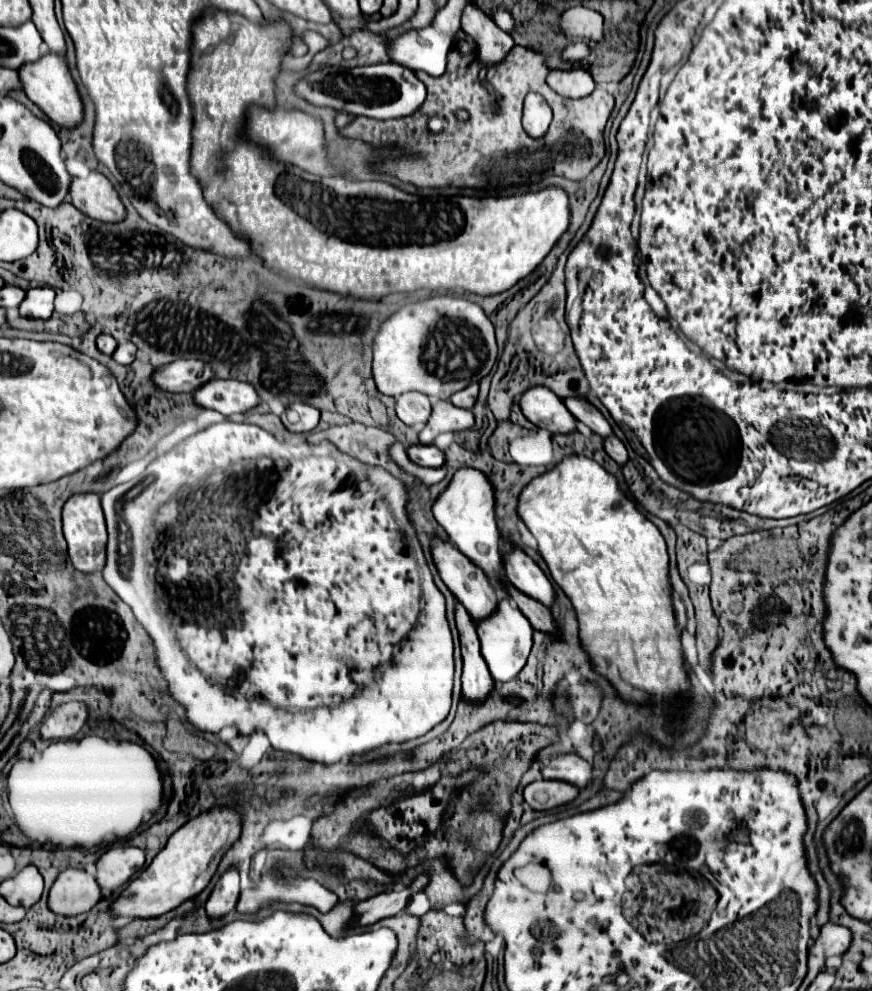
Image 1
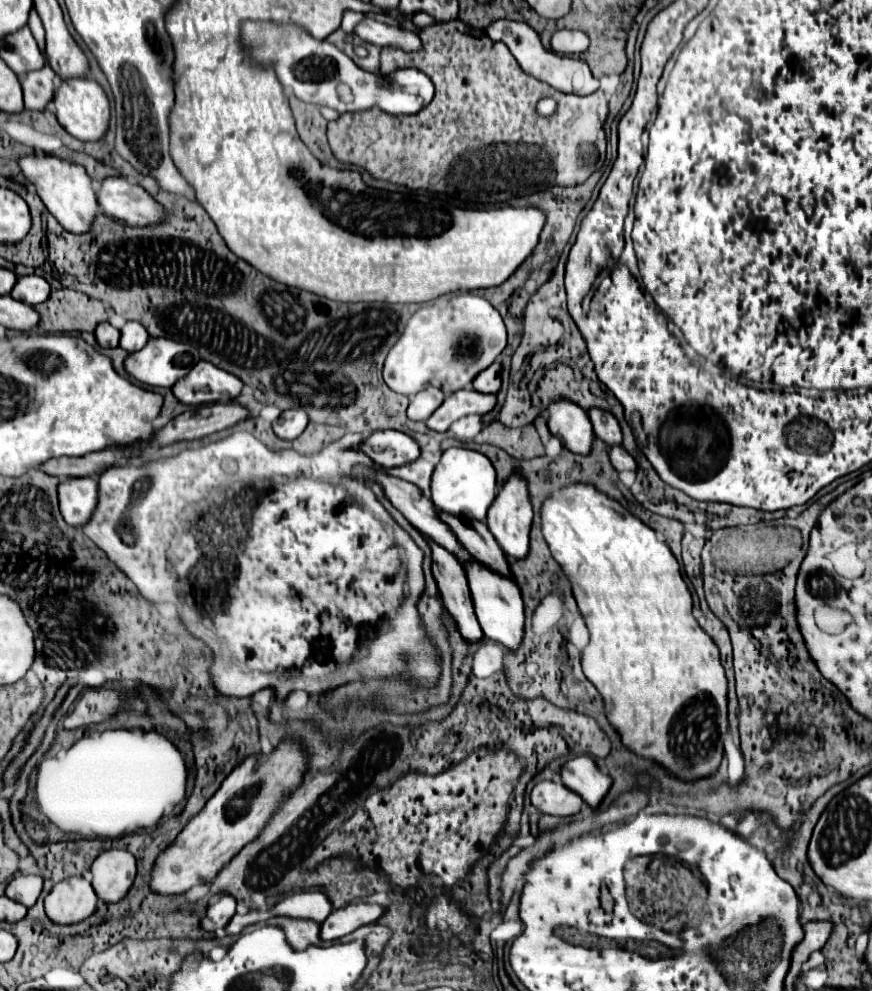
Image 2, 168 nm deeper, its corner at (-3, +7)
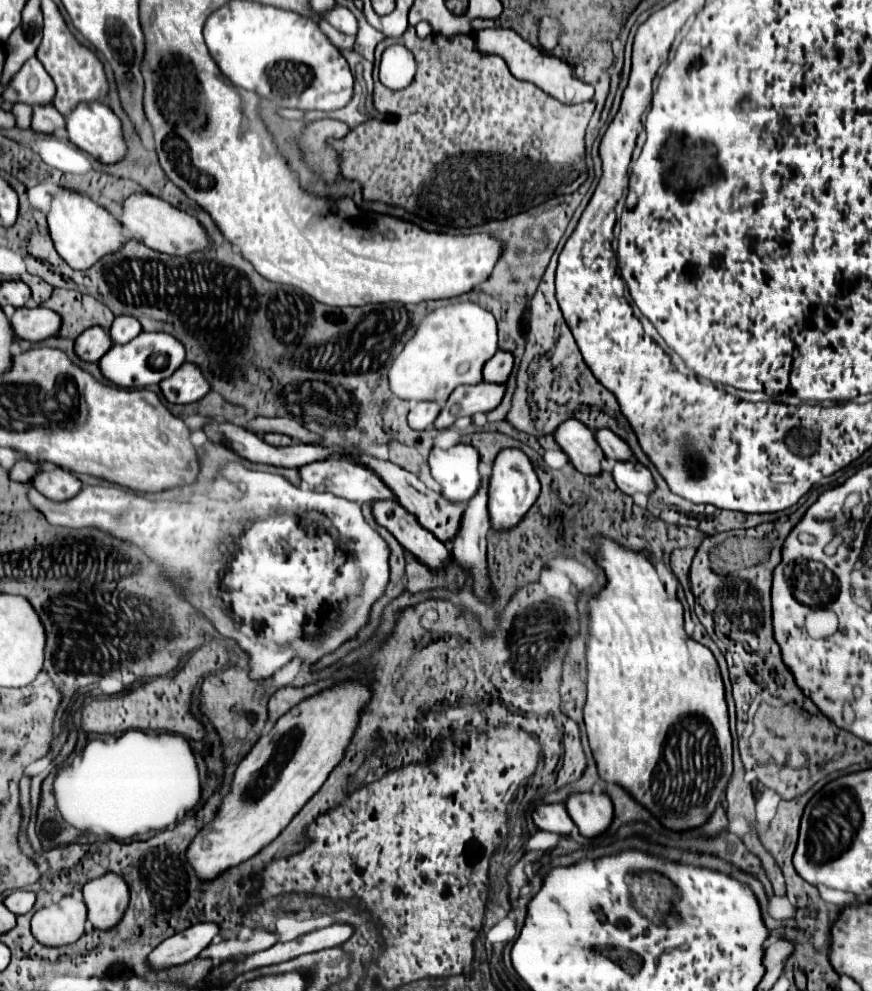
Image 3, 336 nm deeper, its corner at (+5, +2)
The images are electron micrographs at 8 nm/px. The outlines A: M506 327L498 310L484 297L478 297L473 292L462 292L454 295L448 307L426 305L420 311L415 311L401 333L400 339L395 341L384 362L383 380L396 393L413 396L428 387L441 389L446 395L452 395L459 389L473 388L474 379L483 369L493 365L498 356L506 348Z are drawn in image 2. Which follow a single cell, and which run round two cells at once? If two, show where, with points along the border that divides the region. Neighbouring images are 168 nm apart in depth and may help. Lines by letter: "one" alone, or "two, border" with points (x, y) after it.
A: one

